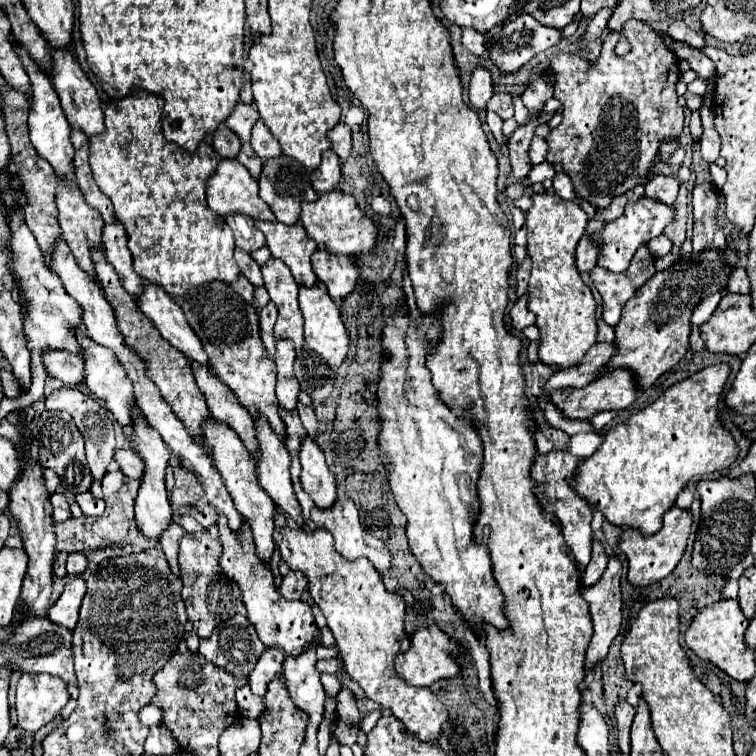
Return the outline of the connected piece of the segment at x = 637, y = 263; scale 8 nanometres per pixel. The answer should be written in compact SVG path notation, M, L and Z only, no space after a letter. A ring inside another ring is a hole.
M641 246L629 268L621 274L613 274L599 266L591 270L591 280L603 296L603 320L609 326L615 326L619 322L625 302L655 274L653 262L655 258L647 252L645 246Z

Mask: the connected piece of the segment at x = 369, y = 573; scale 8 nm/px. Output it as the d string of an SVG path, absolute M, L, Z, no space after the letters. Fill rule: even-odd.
M279 514L275 518L273 540L291 570L301 570L309 578L309 594L327 618L339 654L345 660L347 674L363 688L367 698L389 708L413 736L427 744L439 744L443 724L449 718L447 708L429 688L413 688L405 684L393 668L397 654L411 648L411 638L403 624L403 598L385 590L379 572L367 558L357 558L353 562L341 558L333 546L333 536L325 530L315 530L313 534L293 530L287 526L285 516Z

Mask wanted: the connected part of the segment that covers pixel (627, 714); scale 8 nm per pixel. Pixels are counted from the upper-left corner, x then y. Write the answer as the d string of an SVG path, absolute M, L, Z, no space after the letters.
M619 702L615 706L615 722L617 722L617 740L619 740L619 748L623 754L629 754L629 730L631 730L631 722L635 716L635 708L629 702Z

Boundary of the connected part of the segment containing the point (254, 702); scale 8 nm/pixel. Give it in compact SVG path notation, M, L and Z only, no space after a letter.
M247 684L241 690L237 690L237 706L239 706L241 716L253 718L253 720L257 720L257 716L261 716L261 712L265 712L265 706L261 704L261 698L253 696L253 692Z

